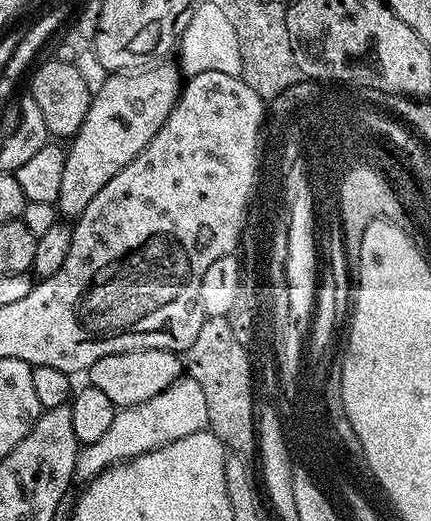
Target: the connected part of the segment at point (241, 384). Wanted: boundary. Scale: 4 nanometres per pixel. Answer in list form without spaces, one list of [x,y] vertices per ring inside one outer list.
[[[225,316],[205,317],[202,328],[198,328],[198,336],[194,344],[186,352],[186,374],[202,387],[206,395],[207,429],[218,432],[227,447],[235,447],[241,456],[255,455],[258,450],[257,411],[252,410],[252,388],[254,392],[253,359],[246,348],[238,342],[231,324]]]

